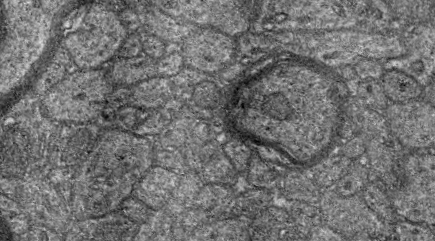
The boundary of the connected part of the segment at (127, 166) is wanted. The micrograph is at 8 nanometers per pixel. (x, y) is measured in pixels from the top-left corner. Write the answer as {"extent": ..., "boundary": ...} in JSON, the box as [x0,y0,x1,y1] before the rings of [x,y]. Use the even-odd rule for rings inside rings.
{"extent":[69,127,154,220],"boundary":[[[116,127],[103,130],[86,160],[77,167],[77,173],[72,180],[72,198],[69,203],[69,210],[73,220],[101,217],[117,211],[121,202],[132,196],[135,184],[154,165],[154,152],[154,140],[149,137],[136,136]]]}

